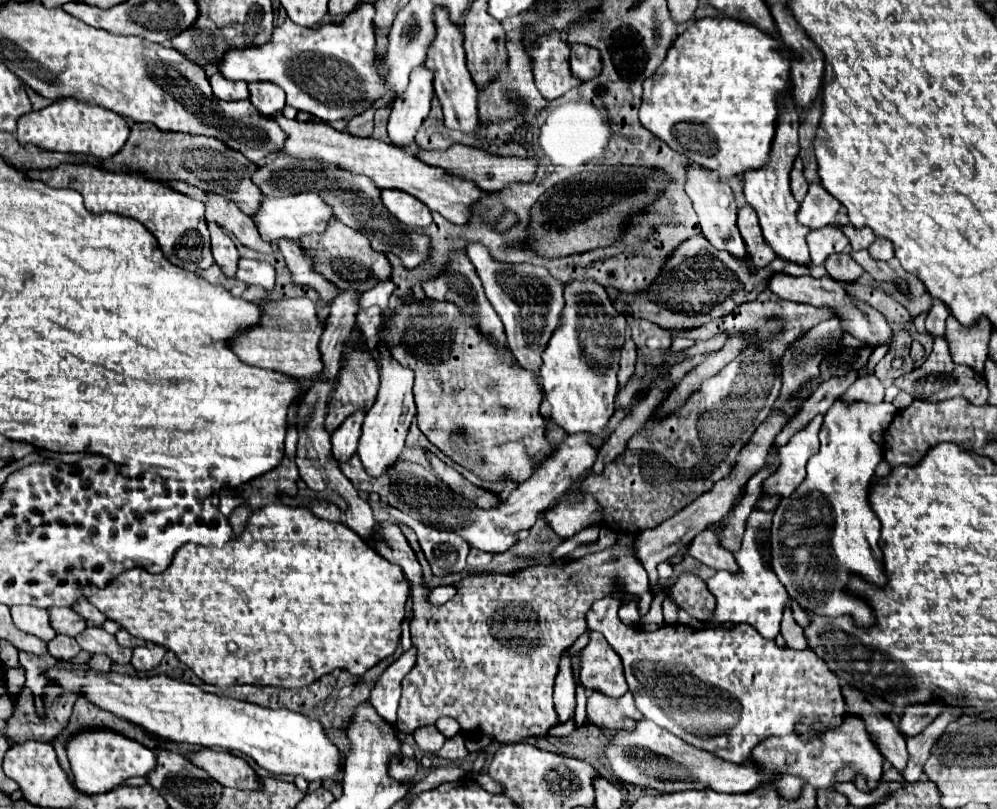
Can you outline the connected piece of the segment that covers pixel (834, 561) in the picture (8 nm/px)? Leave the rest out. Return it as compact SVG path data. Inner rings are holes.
M836 401L824 415L820 451L808 459L806 479L774 511L770 567L788 597L798 601L806 613L850 615L856 627L872 627L876 623L872 607L848 593L848 581L856 575L874 587L884 587L886 583L878 547L880 521L868 503L868 495L874 483L874 469L882 461L882 449L874 443L872 433L886 431L894 415L896 407L892 403L844 405ZM802 547L808 551L810 561L794 563L792 553Z

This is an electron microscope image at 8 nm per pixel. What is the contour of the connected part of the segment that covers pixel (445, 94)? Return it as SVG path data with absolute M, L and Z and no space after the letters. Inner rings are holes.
M436 7L434 11L434 27L436 37L428 47L426 67L434 71L434 89L436 97L444 109L444 125L450 129L458 129L464 133L474 133L478 127L478 109L476 109L476 85L466 67L466 53L462 47L462 27L458 27L444 7Z

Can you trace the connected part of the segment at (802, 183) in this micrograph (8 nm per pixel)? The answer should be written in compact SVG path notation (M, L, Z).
M798 157L796 163L794 163L794 169L792 169L792 195L794 195L794 199L796 199L798 203L802 203L806 191L808 191L808 181L804 179L802 161L800 161L800 157Z

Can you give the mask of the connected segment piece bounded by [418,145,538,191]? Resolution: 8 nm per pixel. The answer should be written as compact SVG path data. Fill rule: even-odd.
M452 145L446 151L420 151L418 159L422 159L428 165L442 167L454 175L460 175L464 179L474 181L482 191L500 191L510 183L532 183L538 169L538 159L534 157L500 157L492 155L488 151L468 147L468 145Z

